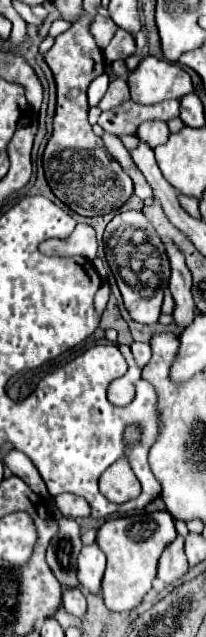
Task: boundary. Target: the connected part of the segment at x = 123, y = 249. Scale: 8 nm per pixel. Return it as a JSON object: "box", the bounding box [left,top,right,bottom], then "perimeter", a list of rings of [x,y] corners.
{"box":[103,211,169,325],"perimeter":[[[125,211],[117,213],[109,221],[103,241],[109,267],[113,269],[119,291],[123,295],[123,305],[131,319],[141,325],[155,325],[161,315],[163,291],[167,289],[169,281],[169,261],[155,229],[141,211]]]}

